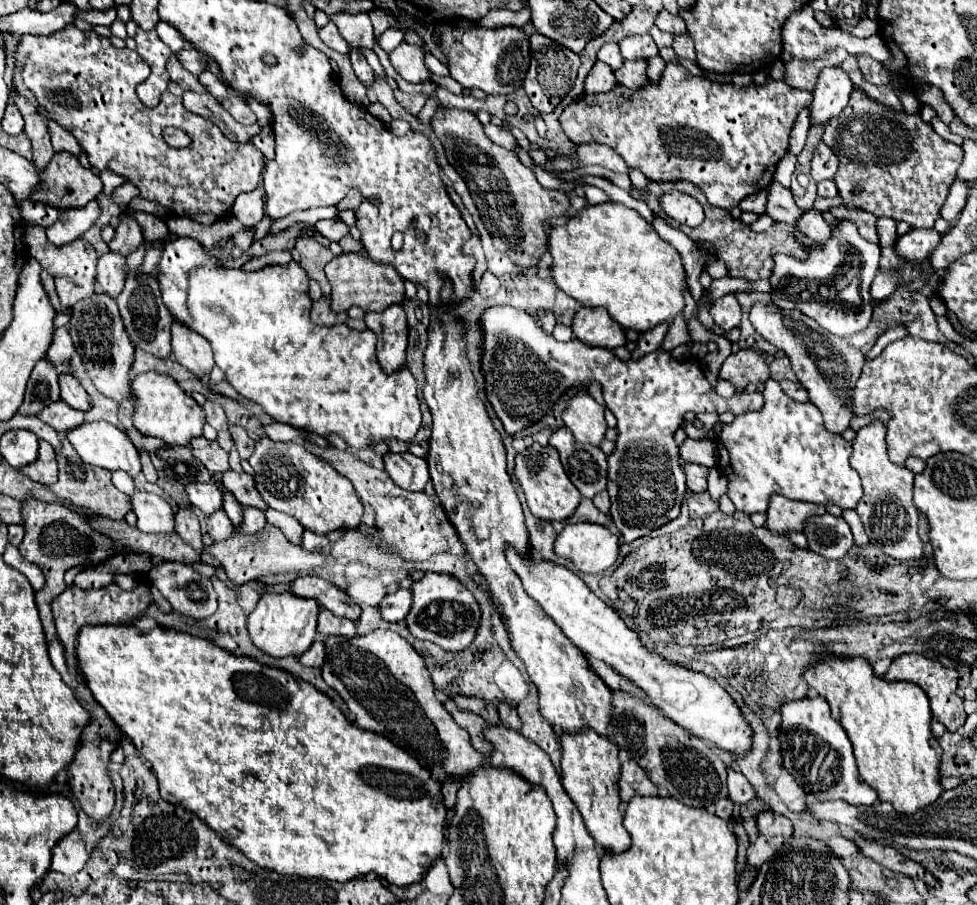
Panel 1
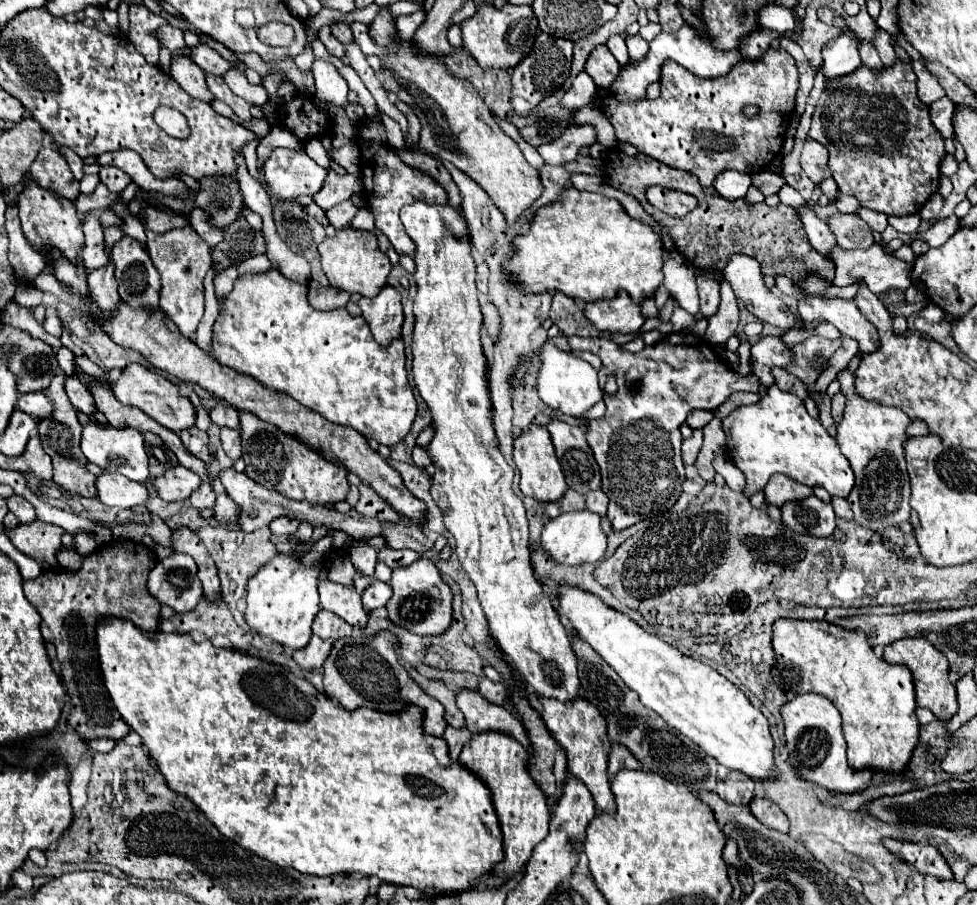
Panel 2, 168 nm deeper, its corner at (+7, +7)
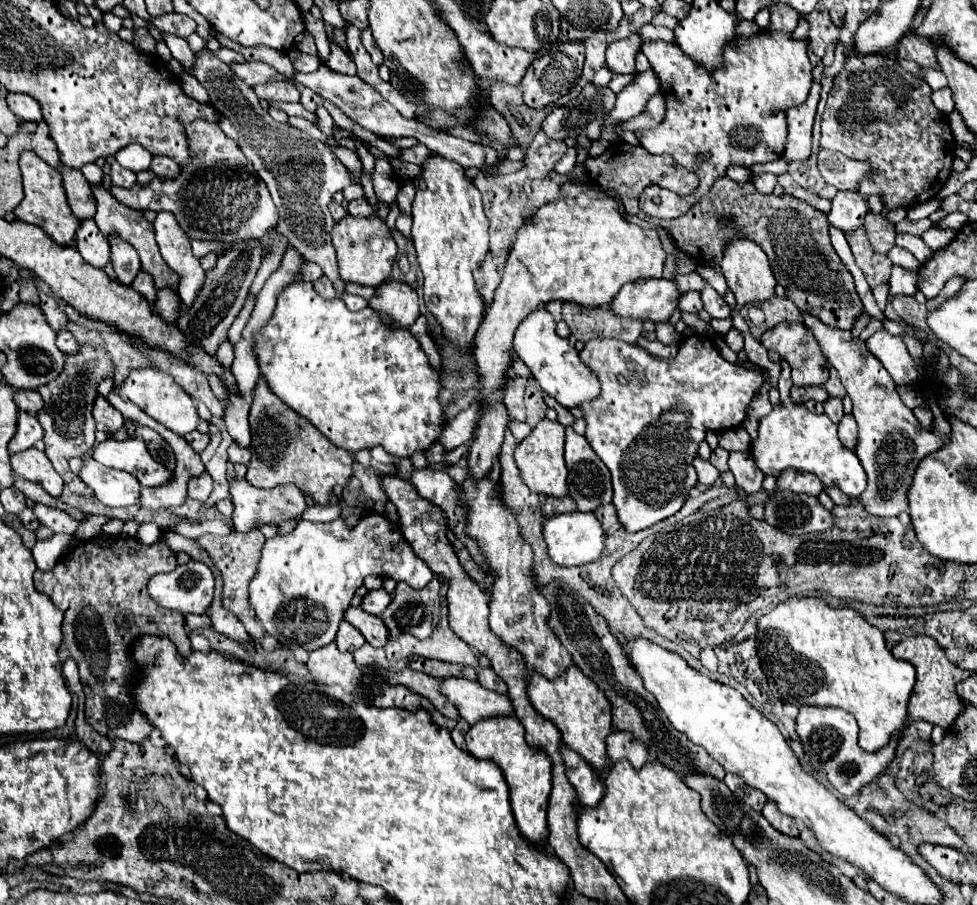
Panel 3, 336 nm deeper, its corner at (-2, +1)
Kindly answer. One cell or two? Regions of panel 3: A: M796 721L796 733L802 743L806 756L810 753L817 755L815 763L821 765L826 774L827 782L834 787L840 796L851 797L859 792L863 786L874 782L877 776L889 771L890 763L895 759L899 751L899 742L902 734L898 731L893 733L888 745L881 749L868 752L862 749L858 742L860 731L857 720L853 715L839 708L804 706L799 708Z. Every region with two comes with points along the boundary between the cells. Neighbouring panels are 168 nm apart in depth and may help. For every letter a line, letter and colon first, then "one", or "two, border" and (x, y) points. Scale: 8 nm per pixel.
A: one

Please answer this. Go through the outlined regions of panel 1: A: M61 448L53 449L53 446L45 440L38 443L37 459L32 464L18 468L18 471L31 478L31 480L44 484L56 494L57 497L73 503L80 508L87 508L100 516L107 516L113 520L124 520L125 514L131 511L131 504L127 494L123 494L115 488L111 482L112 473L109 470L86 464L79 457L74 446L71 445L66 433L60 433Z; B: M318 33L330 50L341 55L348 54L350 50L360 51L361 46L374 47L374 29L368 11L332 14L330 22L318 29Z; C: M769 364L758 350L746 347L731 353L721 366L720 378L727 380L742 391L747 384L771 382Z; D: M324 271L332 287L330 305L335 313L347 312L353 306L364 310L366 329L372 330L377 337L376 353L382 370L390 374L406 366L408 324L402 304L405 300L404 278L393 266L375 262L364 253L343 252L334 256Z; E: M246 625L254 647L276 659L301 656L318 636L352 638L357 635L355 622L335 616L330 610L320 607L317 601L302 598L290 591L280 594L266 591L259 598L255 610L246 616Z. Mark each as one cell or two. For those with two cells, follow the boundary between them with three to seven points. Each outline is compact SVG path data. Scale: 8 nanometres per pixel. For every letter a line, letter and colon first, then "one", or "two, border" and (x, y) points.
A: two, border (56, 449), (54, 453), (57, 465), (57, 478), (52, 484), (47, 486)
B: two, border (330, 22), (334, 23), (338, 32), (351, 49)
C: one
D: two, border (402, 304), (391, 304), (380, 312), (365, 313)
E: two, border (320, 607), (316, 623), (316, 632), (319, 635)

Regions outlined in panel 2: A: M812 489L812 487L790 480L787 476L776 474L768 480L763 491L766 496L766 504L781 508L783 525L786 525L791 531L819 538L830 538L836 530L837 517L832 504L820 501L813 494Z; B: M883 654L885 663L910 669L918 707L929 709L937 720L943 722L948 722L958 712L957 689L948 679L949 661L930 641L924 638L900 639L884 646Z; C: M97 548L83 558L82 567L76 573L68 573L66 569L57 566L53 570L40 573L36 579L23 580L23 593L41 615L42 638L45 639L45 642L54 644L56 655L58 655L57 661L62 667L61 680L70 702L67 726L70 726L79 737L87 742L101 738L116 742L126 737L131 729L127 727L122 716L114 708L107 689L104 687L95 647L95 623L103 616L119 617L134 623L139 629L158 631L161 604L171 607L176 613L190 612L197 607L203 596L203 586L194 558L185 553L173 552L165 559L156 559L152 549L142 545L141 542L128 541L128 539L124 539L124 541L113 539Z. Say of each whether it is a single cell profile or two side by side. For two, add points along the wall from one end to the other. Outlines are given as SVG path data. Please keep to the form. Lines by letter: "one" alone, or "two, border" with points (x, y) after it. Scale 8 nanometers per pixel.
A: two, border (813, 494), (800, 500), (788, 501), (780, 507)
B: one
C: two, border (157, 559), (149, 570), (146, 585), (147, 590), (161, 603)

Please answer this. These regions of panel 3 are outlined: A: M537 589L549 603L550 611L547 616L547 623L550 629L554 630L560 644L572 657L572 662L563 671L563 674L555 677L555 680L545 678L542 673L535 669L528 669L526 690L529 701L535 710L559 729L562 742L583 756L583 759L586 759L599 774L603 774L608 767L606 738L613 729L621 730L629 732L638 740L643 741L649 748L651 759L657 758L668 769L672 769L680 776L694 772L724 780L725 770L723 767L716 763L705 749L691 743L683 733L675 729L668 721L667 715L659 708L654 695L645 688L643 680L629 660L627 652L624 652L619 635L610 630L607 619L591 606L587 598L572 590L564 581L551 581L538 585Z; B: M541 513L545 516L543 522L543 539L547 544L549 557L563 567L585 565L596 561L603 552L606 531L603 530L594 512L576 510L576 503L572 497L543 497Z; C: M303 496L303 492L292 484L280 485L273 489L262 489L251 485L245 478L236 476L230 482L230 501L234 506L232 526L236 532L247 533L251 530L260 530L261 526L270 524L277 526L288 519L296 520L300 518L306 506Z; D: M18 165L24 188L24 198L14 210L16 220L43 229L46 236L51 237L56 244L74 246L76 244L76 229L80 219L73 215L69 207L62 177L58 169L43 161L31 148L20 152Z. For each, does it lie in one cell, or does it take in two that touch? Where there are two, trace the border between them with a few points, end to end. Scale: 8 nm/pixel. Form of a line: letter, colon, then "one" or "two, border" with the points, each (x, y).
A: two, border (571, 662), (576, 664), (604, 692), (610, 705), (611, 725), (613, 728)
B: two, border (575, 510), (552, 514), (546, 518)
C: one
D: one

